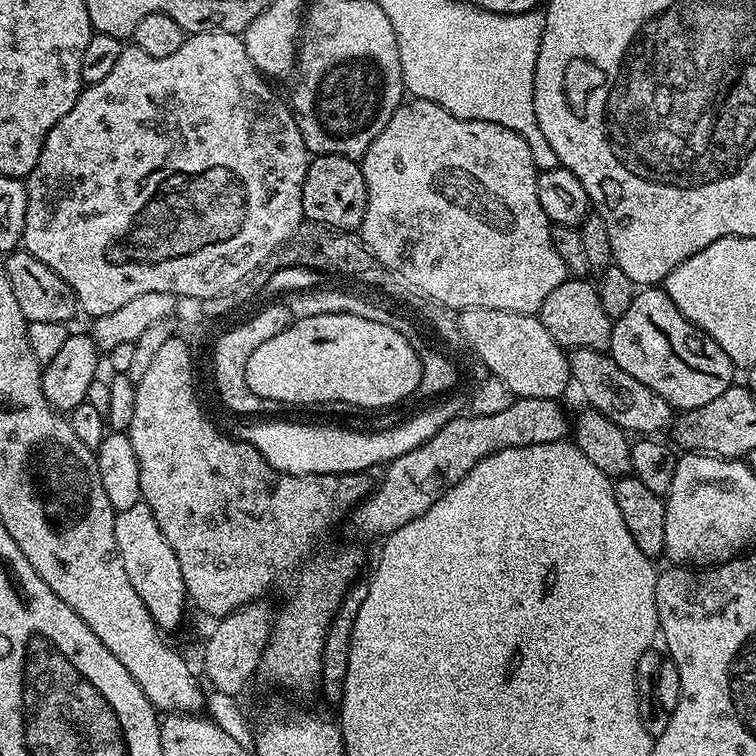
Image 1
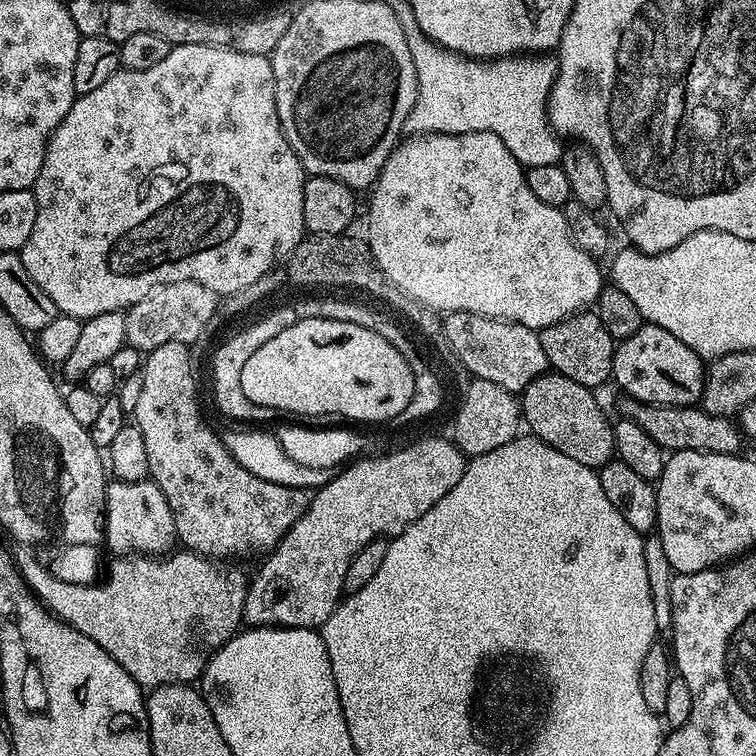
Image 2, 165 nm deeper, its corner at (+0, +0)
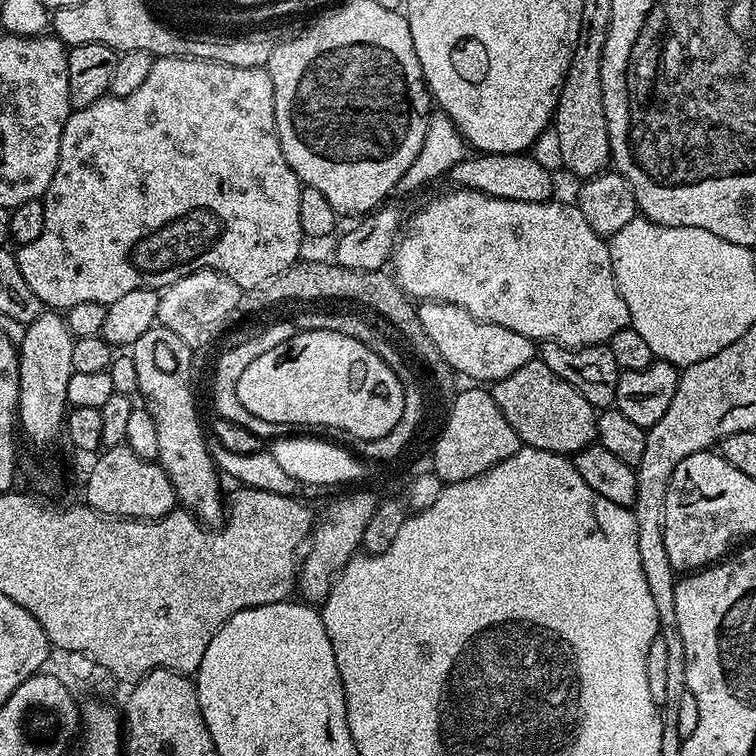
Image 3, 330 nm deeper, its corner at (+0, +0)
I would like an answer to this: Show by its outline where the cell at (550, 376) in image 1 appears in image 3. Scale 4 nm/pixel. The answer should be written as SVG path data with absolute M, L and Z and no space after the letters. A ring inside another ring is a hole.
M425 300L417 307L419 321L427 335L437 346L443 358L461 377L469 376L472 382L495 382L522 370L537 355L533 340L506 330L506 326L477 320L462 306L447 304L441 300Z

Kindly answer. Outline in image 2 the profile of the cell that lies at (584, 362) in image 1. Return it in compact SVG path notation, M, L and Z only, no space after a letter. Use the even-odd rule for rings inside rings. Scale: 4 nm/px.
M631 398L621 399L619 415L626 420L638 422L638 426L642 426L642 430L646 430L646 434L650 434L650 438L654 438L654 442L658 442L658 446L667 450L669 453L685 452L686 450L694 450L695 452L705 452L706 454L726 454L727 456L737 455L741 451L740 440L742 441L742 433L735 423L729 417L715 416L704 411L700 406L673 406L670 404L641 404L639 400Z

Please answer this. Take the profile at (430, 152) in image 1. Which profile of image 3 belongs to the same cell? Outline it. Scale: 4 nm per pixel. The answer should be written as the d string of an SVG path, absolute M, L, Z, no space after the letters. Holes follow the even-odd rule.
M463 186L452 191L456 192L444 192L441 196L434 197L429 204L422 205L413 214L412 221L409 224L407 221L403 225L396 247L390 257L390 268L394 273L396 283L399 284L404 293L420 302L441 300L447 304L457 304L465 308L470 314L474 314L477 320L506 326L506 330L514 330L534 342L553 340L566 345L568 348L585 348L591 344L607 345L608 339L614 334L618 334L618 330L629 327L626 302L622 298L614 278L612 259L608 249L609 241L594 230L590 230L590 222L586 222L586 218L582 218L582 210L578 210L575 203L514 202L513 200L503 200L497 196L488 196L484 192L476 192L472 188Z

